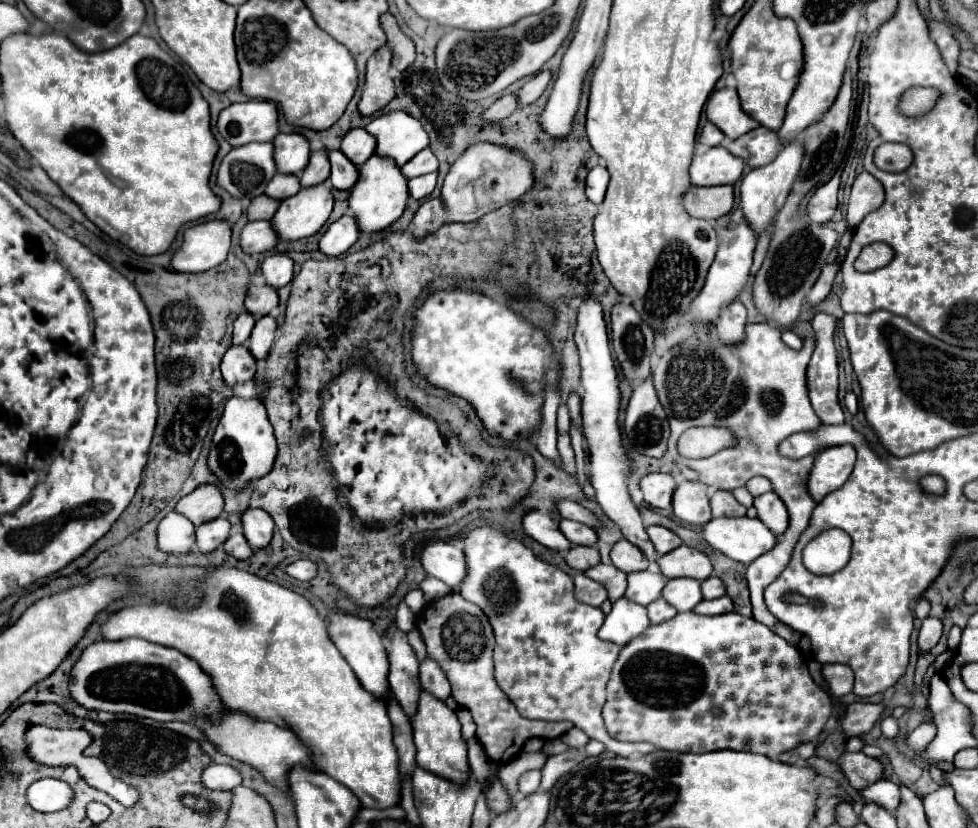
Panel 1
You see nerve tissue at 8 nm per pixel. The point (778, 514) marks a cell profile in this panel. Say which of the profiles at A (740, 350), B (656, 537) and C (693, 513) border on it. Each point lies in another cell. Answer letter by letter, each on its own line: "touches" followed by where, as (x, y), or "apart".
A: touches (786, 509)
B: apart
C: apart

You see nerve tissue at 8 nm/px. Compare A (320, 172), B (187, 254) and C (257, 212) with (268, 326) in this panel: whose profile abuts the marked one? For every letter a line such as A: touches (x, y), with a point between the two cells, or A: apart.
A: apart
B: apart
C: apart

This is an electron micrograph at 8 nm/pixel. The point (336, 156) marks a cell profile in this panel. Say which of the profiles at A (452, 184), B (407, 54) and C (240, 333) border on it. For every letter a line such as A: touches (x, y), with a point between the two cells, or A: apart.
A: apart
B: apart
C: apart

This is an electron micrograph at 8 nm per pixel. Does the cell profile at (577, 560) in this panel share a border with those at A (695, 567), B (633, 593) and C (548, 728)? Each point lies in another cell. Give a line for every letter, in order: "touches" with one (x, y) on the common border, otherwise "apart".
A: apart
B: apart
C: apart

